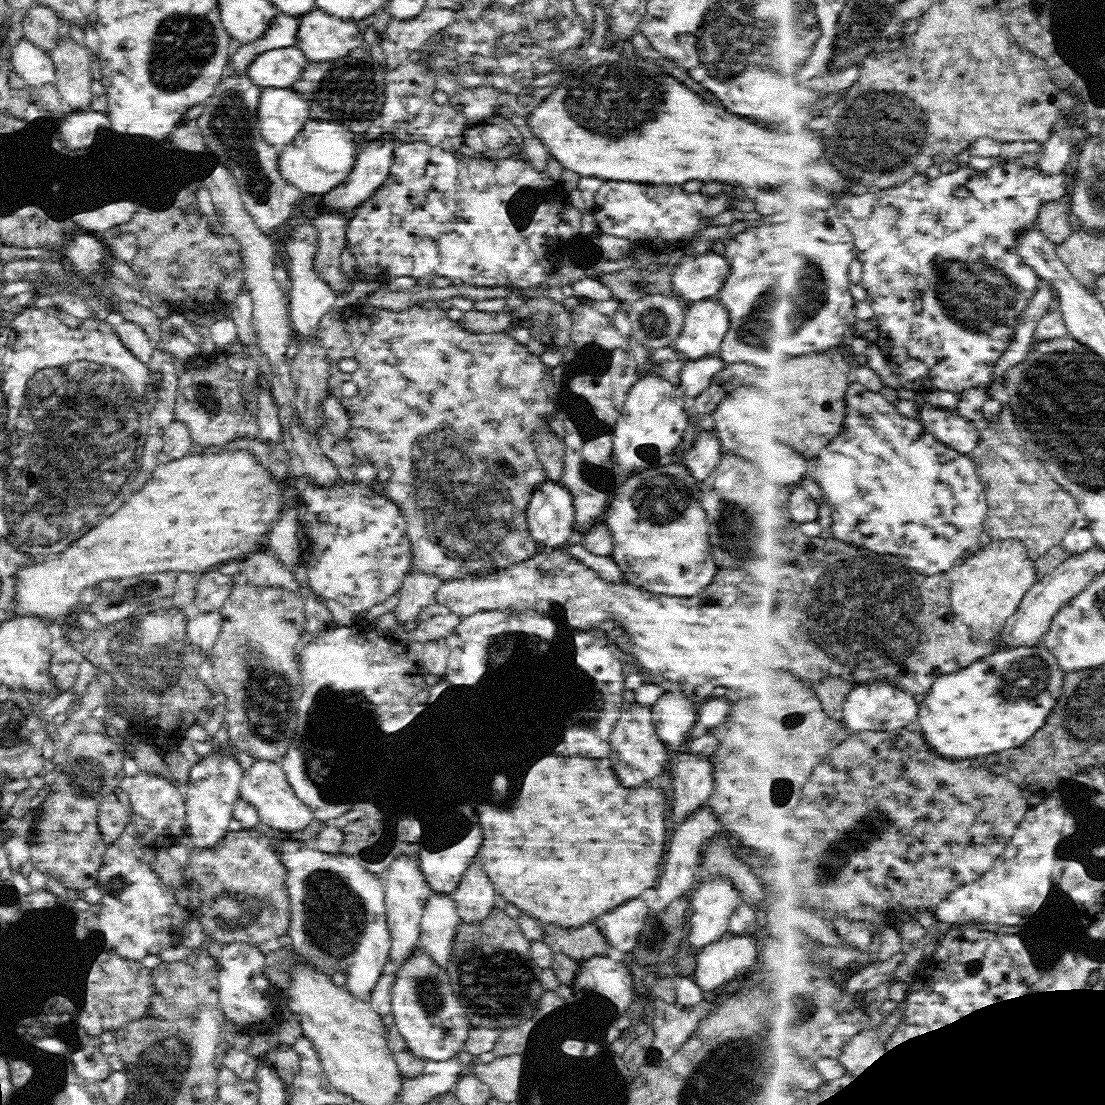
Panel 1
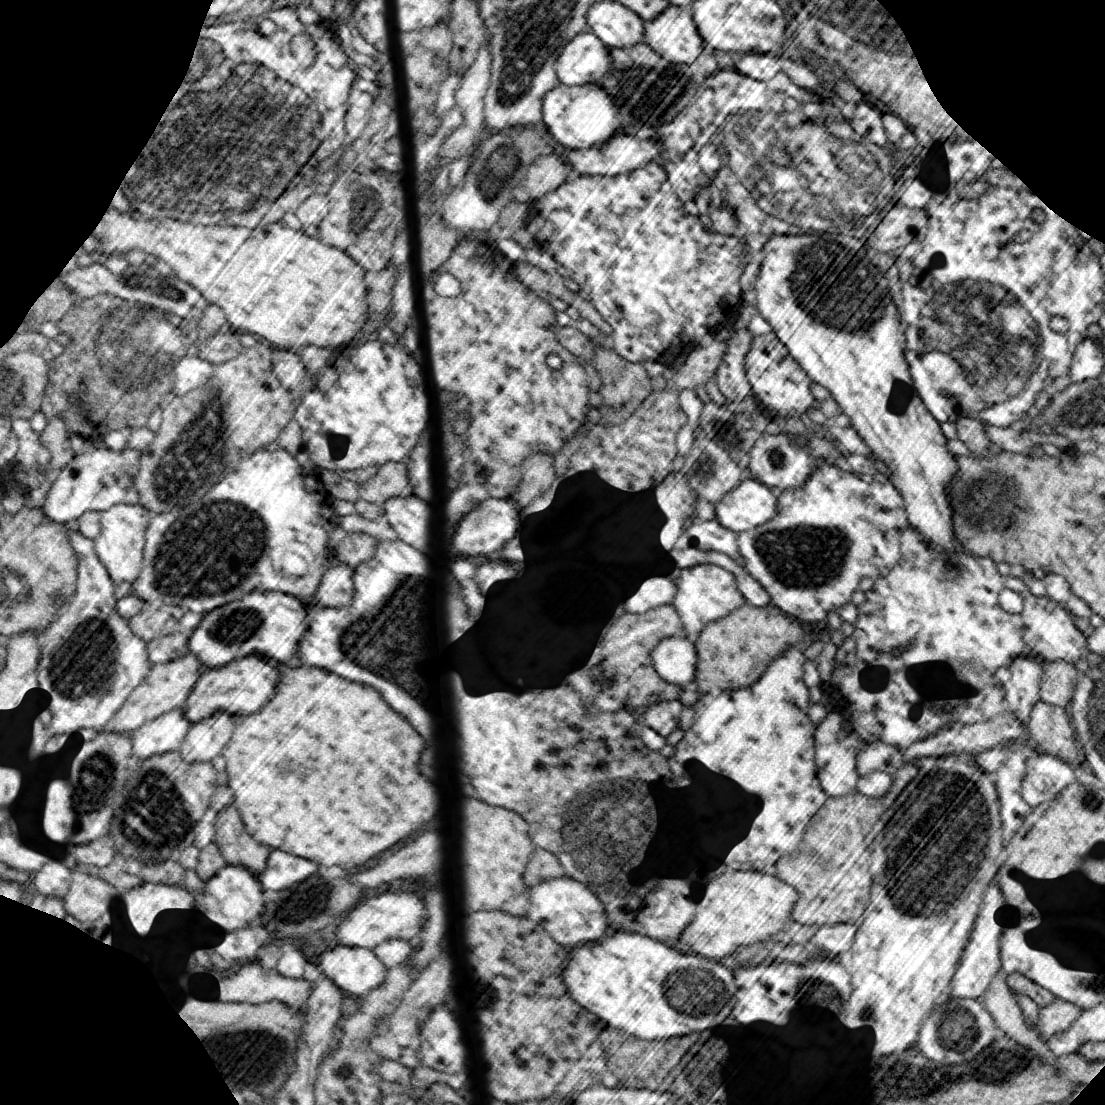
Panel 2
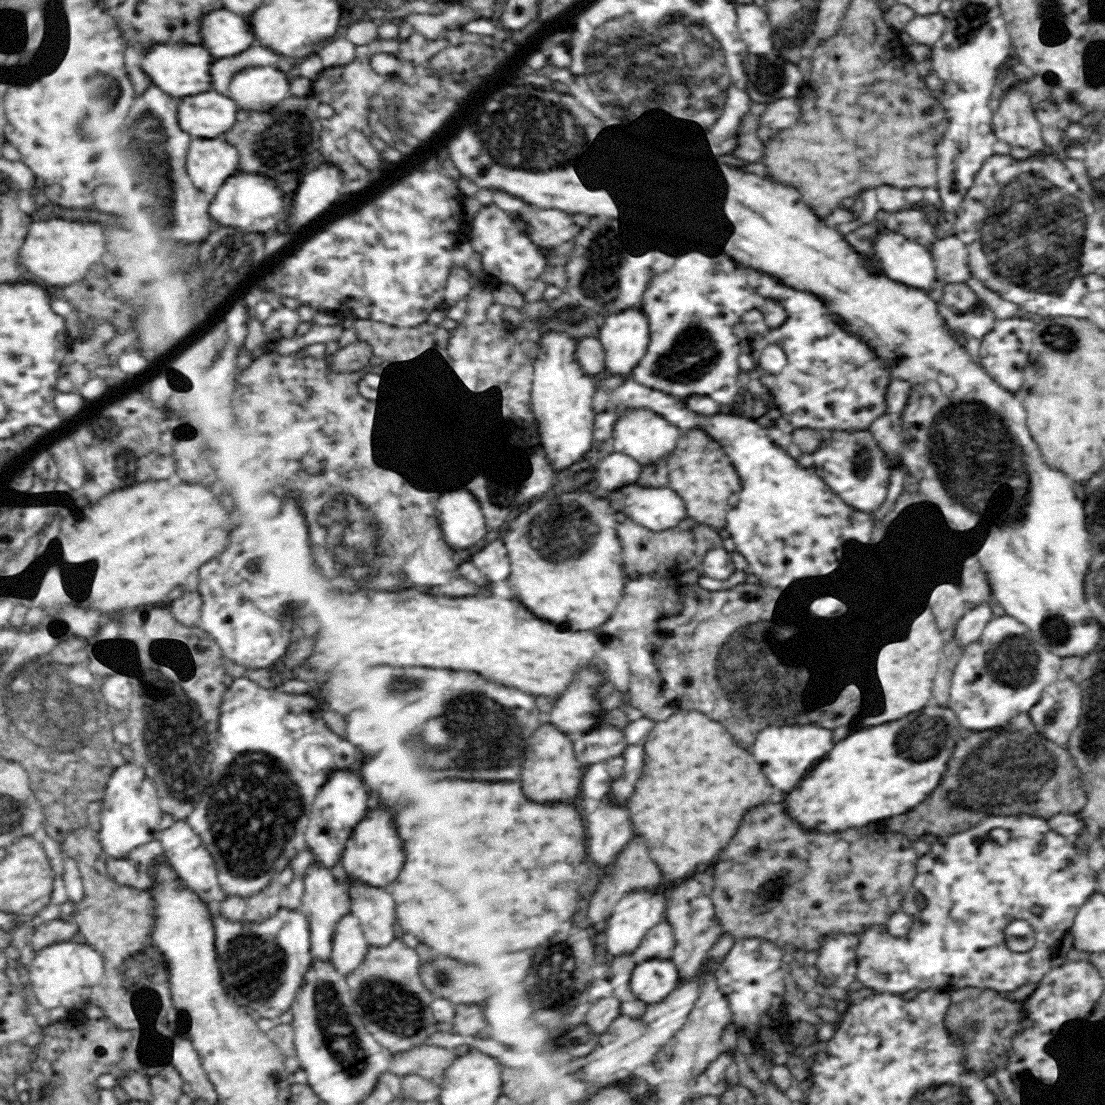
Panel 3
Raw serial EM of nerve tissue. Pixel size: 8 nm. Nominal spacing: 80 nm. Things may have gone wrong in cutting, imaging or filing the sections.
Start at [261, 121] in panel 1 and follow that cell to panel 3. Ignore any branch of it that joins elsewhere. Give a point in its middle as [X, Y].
[209, 162]

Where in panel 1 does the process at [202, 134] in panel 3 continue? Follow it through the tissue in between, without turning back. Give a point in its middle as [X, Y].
[280, 67]

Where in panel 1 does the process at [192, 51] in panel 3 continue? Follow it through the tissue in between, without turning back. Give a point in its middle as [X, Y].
[246, 13]

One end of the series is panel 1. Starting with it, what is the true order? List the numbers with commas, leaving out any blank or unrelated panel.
1, 2, 3

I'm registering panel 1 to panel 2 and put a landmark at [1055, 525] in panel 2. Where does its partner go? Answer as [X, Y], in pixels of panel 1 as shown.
[941, 107]

